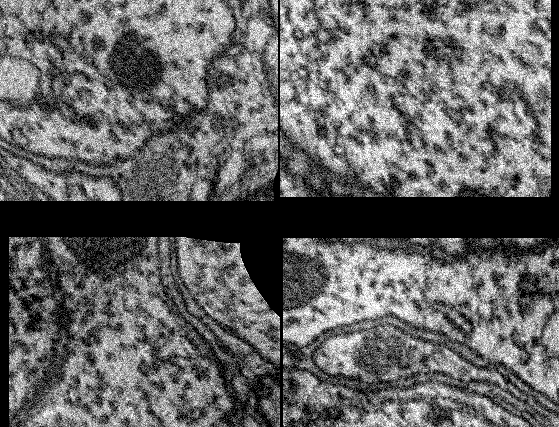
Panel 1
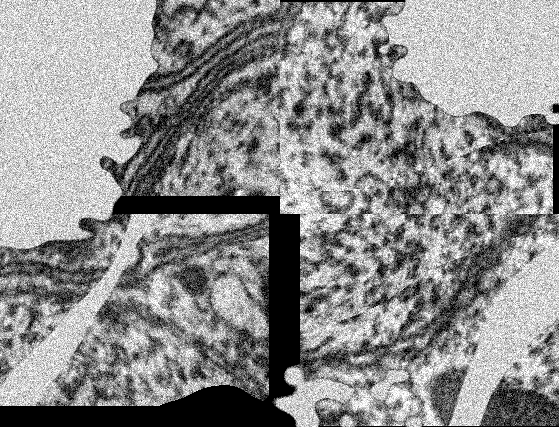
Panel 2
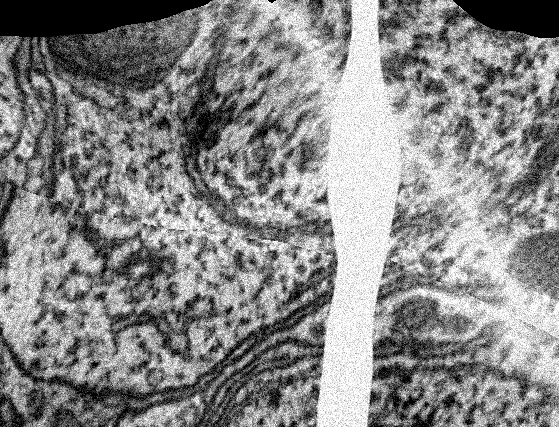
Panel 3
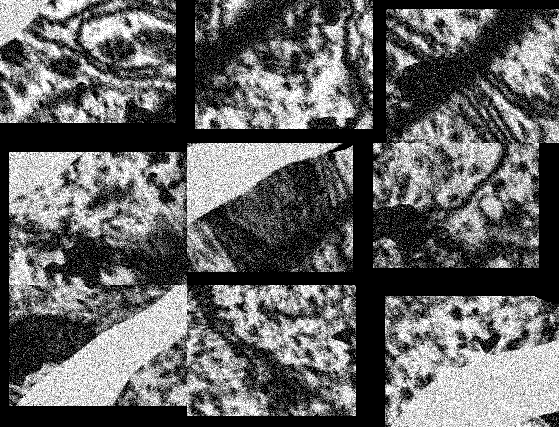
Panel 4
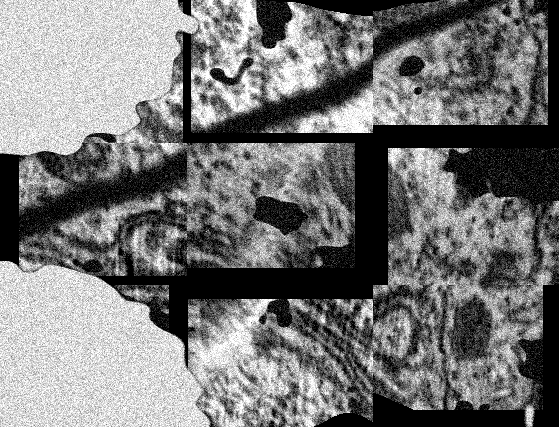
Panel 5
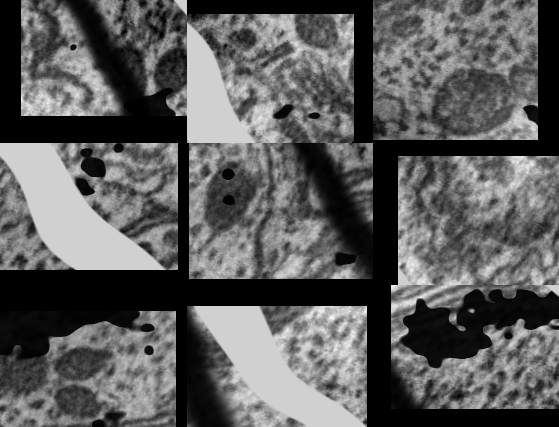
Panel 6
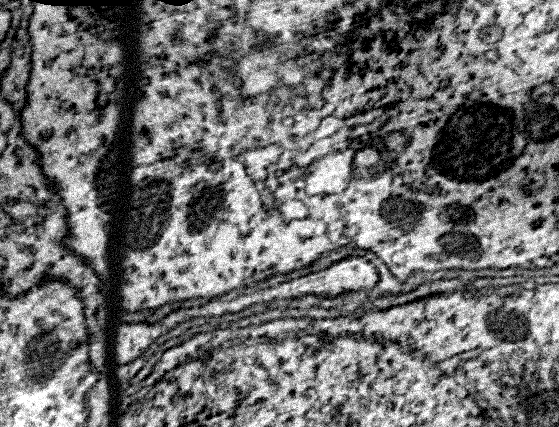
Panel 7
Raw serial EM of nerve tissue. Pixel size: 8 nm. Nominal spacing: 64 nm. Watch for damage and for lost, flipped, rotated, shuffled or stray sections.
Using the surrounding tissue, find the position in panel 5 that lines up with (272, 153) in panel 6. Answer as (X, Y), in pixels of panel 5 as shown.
(444, 288)

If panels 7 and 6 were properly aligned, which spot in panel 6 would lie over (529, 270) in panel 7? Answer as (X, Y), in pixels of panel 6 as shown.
(139, 418)

